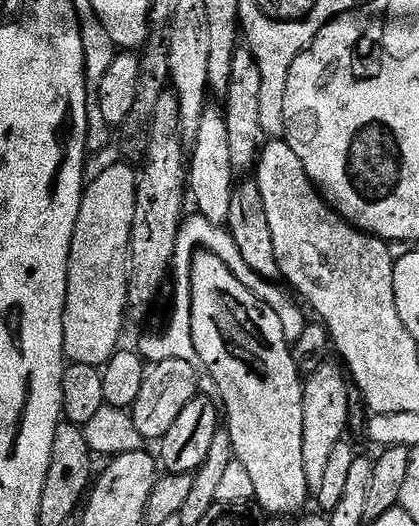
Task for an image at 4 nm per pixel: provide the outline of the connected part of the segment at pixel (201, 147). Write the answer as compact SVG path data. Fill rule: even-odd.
M207 107L200 119L200 129L188 153L188 193L197 212L214 225L225 226L236 174L228 152L228 127L221 108Z

